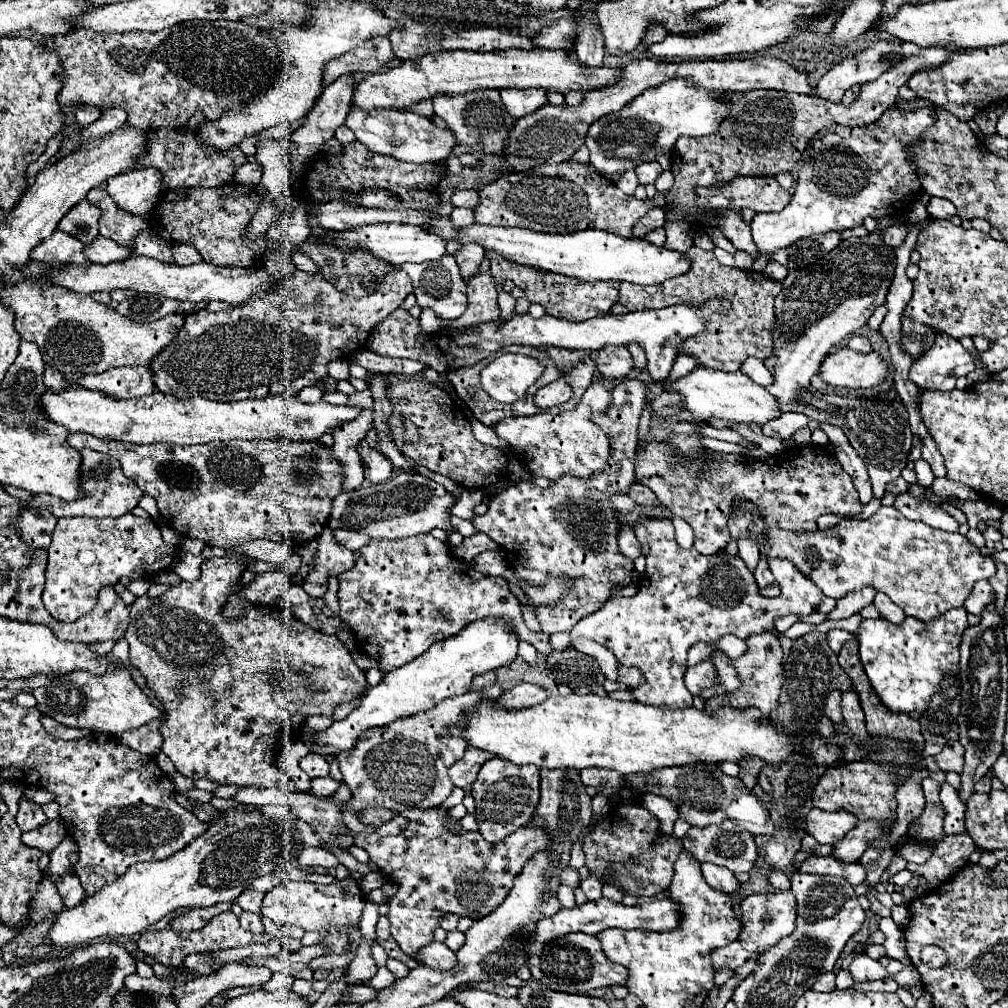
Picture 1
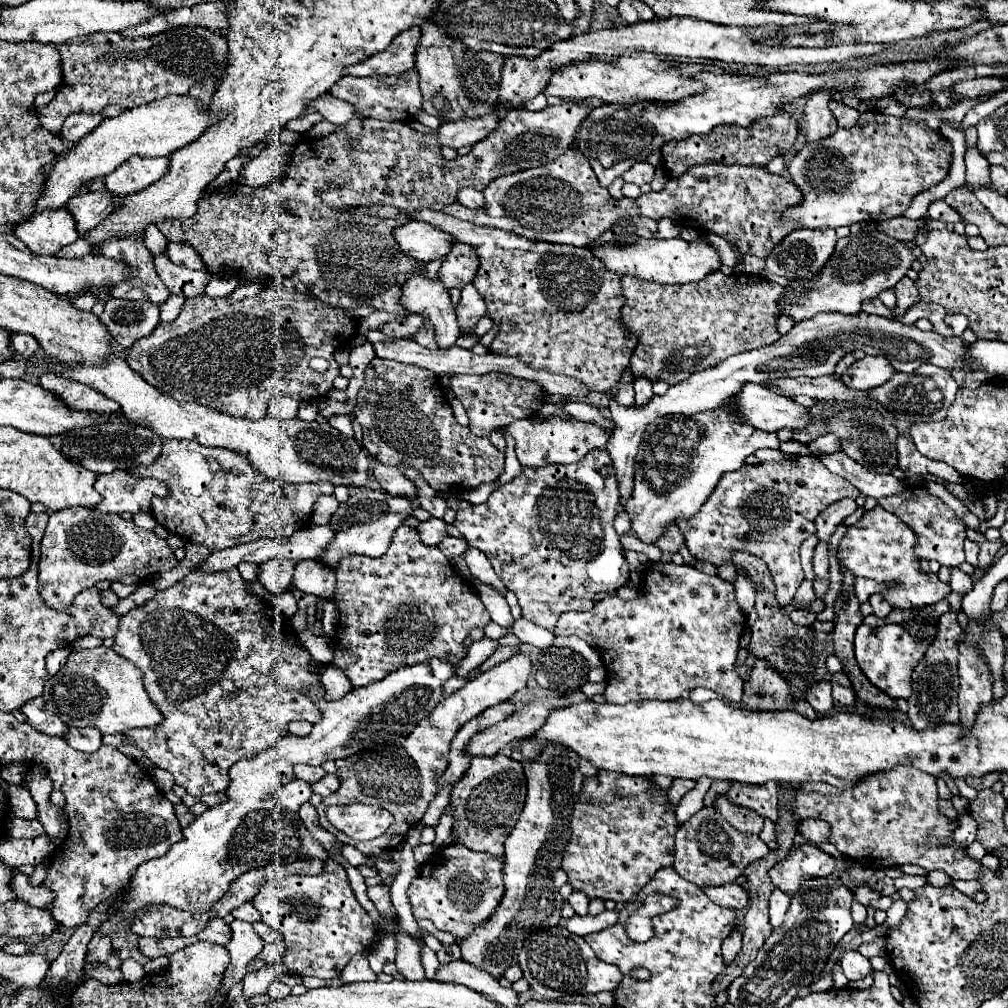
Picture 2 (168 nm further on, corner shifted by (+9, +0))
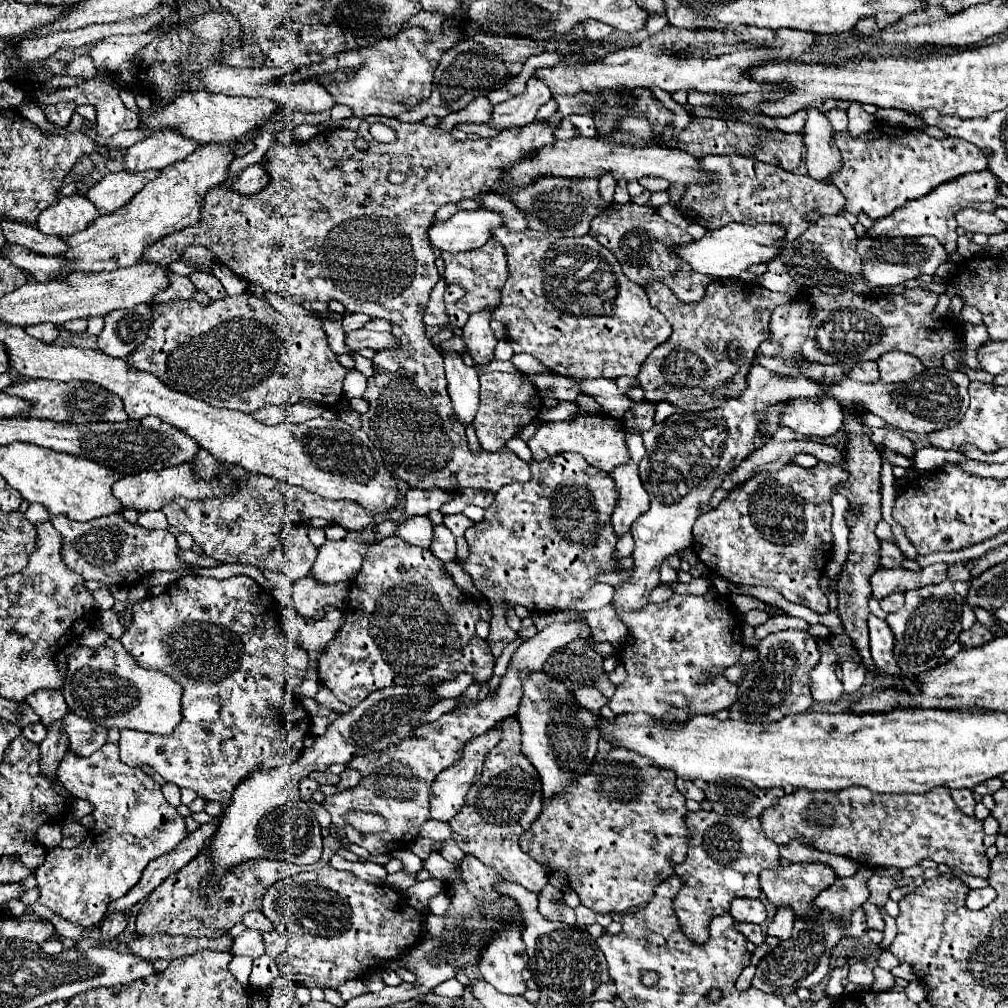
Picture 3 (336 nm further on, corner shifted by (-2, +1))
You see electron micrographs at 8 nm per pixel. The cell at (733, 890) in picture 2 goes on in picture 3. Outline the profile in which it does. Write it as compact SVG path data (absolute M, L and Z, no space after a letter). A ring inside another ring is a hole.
M734 898L730 904L730 914L740 922L762 924L766 920L766 908L758 898Z

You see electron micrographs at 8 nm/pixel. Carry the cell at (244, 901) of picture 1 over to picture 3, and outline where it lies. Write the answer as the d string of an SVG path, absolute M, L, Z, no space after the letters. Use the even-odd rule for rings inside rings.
M254 910L254 912L246 912L244 918L242 918L242 922L244 922L248 928L260 930L260 932L270 932L270 930L274 930L272 922L270 922L262 912L258 912L258 910Z

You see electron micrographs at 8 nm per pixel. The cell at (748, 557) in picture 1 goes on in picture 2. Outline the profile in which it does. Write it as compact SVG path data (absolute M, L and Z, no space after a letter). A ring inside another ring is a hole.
M739 577L735 581L735 595L737 595L737 601L741 603L741 609L745 613L749 613L753 609L753 603L755 603L755 589L753 589L751 581Z

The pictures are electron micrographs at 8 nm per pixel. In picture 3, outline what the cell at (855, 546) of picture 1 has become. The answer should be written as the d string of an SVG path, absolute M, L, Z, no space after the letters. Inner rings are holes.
M882 540L880 542L880 566L882 568L904 568L902 564L906 562L902 550L892 542L892 540Z

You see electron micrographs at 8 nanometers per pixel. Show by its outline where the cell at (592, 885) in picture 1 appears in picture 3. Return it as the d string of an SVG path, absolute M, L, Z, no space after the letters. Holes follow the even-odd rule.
M578 904L576 908L574 908L574 912L576 912L576 916L578 916L578 926L586 926L586 924L594 924L596 922L596 914L590 910L590 908L586 908L586 906L582 906L582 904Z

